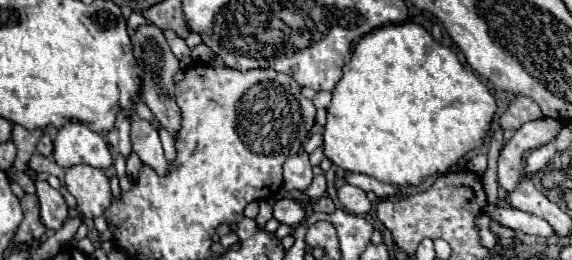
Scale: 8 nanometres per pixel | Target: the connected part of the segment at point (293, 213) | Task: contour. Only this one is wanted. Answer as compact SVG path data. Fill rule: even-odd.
M281 199L273 207L273 217L283 225L297 227L305 221L305 207L301 207L301 203L297 203L295 199Z

